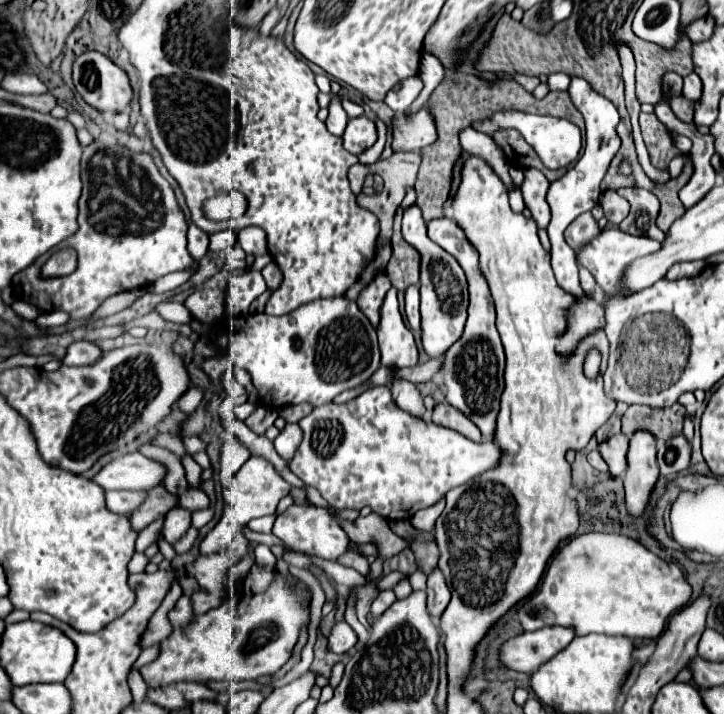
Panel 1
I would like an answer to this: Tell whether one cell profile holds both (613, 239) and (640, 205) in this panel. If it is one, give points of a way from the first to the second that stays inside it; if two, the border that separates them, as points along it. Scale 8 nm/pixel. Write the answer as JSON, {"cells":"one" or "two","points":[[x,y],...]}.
{"cells":"two","points":[[618,227],[627,234],[632,234],[635,236],[647,236],[647,238],[652,238],[653,240],[658,240],[662,243]]}

